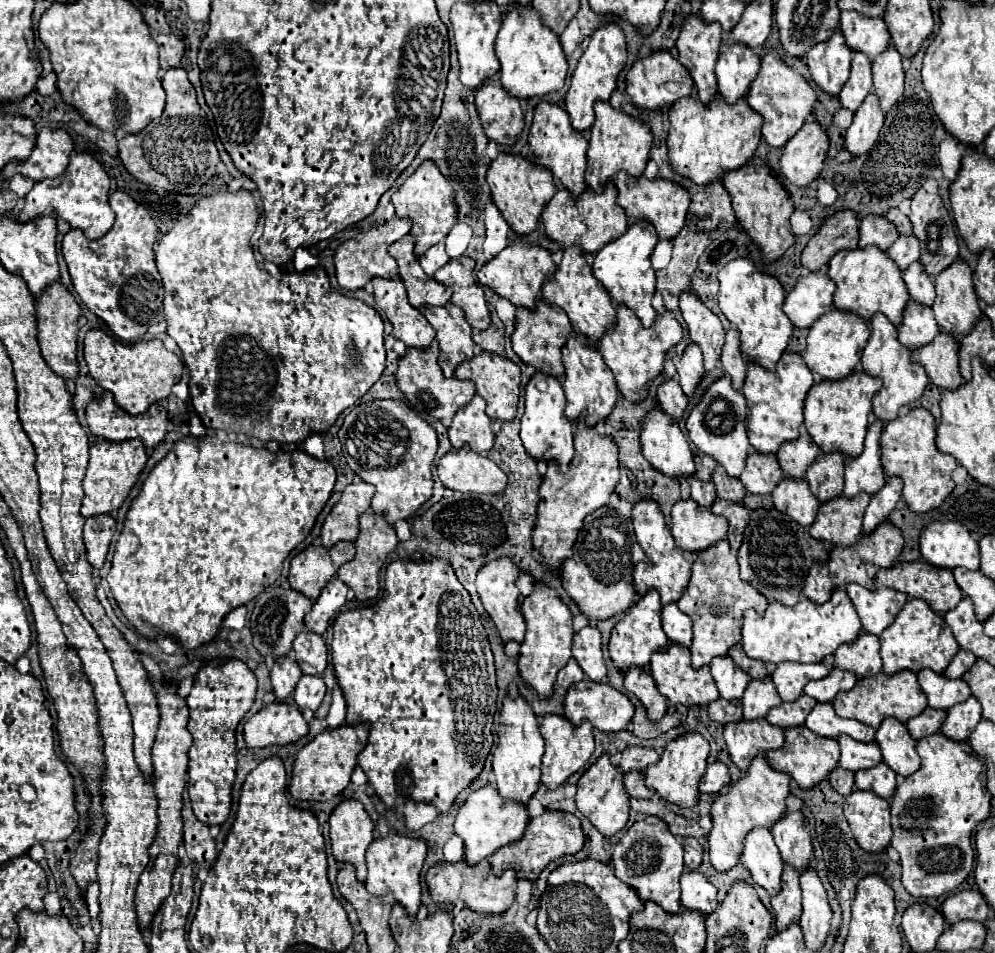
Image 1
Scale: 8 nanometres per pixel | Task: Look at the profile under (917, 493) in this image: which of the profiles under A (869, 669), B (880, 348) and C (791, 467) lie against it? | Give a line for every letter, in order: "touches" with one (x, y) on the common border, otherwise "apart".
A: apart
B: touches (894, 418)
C: apart

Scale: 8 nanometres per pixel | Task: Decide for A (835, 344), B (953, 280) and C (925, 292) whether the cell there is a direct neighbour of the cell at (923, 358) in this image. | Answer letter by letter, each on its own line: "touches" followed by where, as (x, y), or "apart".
A: apart
B: touches (950, 332)
C: apart

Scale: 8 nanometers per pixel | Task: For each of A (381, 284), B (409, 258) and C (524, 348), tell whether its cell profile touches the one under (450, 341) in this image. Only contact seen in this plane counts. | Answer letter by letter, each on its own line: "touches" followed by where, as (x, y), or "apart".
A: touches (429, 322)
B: touches (435, 305)
C: apart

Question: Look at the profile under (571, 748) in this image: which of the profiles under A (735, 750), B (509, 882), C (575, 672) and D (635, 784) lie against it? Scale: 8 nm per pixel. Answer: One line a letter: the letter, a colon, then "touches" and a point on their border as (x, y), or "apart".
A: apart
B: apart
C: apart
D: apart

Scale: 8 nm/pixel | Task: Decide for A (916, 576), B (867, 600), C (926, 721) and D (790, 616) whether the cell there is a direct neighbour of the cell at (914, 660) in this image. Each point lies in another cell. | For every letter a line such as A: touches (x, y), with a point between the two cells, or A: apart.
A: touches (926, 603)
B: touches (893, 619)
C: apart
D: apart

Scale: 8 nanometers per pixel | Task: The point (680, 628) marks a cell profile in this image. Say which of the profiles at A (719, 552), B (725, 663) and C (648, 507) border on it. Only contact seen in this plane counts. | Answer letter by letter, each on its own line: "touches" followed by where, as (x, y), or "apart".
A: touches (689, 618)
B: apart
C: touches (669, 601)

